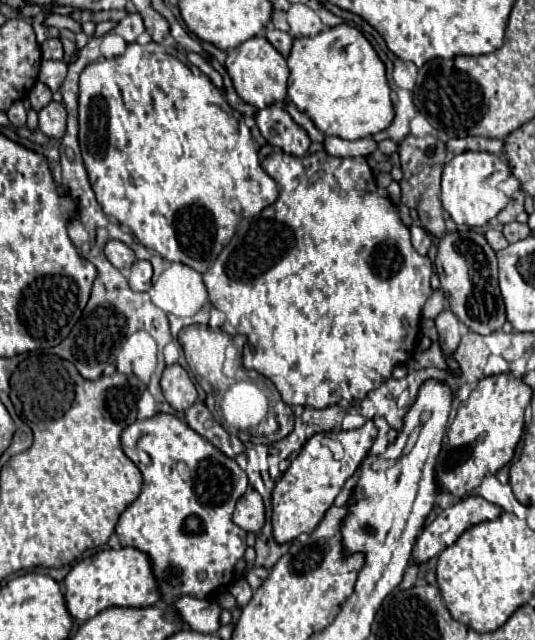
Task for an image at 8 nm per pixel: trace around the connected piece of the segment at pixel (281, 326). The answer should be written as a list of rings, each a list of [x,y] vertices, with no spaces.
[[[318,151],[318,153],[308,153],[308,155],[304,155],[304,157],[294,157],[294,155],[286,155],[286,153],[270,153],[266,159],[264,159],[264,163],[262,163],[262,167],[264,167],[264,171],[278,183],[278,189],[280,189],[280,197],[278,197],[278,201],[276,203],[272,203],[270,207],[266,207],[260,215],[256,215],[256,217],[252,217],[252,219],[244,219],[240,225],[238,225],[238,229],[236,229],[236,233],[234,233],[234,237],[232,237],[232,241],[222,249],[222,253],[218,255],[218,259],[214,261],[214,265],[204,273],[204,281],[202,281],[202,275],[198,273],[198,271],[194,271],[192,267],[188,267],[188,265],[184,265],[184,263],[172,263],[164,273],[160,273],[158,275],[158,279],[154,281],[152,279],[152,287],[146,293],[150,295],[150,301],[154,301],[154,305],[158,305],[164,313],[166,313],[166,317],[170,315],[170,327],[172,327],[172,334],[170,331],[170,335],[174,335],[176,337],[176,333],[182,329],[182,327],[187,327],[193,324],[204,324],[207,325],[210,316],[211,304],[216,307],[216,309],[220,309],[220,311],[224,311],[226,313],[226,323],[222,325],[222,329],[226,331],[226,333],[230,333],[230,335],[238,335],[238,333],[242,333],[242,335],[246,335],[248,337],[248,341],[250,341],[250,345],[254,347],[254,359],[252,359],[252,367],[258,371],[258,373],[262,373],[262,375],[266,375],[274,385],[276,385],[276,389],[280,391],[280,395],[282,395],[282,401],[286,403],[286,405],[302,405],[302,407],[314,407],[314,409],[322,409],[322,407],[328,407],[328,405],[334,405],[334,403],[340,403],[342,399],[346,399],[346,401],[352,401],[352,399],[356,399],[356,401],[360,401],[360,399],[364,399],[366,395],[368,395],[368,391],[372,391],[372,389],[376,389],[376,387],[380,387],[384,381],[388,381],[390,377],[392,377],[392,369],[396,367],[396,365],[400,365],[400,363],[404,363],[410,355],[412,355],[412,351],[414,351],[414,347],[416,347],[416,339],[418,339],[418,331],[420,331],[420,319],[422,319],[422,307],[424,307],[424,303],[426,303],[426,299],[430,297],[430,293],[432,293],[432,287],[430,287],[430,275],[432,275],[432,263],[430,263],[430,259],[428,257],[422,257],[422,255],[418,255],[416,251],[414,251],[414,247],[412,247],[412,243],[410,243],[410,231],[408,231],[408,227],[400,221],[400,217],[398,217],[398,211],[396,211],[396,205],[390,201],[390,199],[384,199],[384,197],[380,197],[378,195],[378,191],[376,191],[376,185],[374,185],[374,173],[372,173],[372,169],[368,167],[368,161],[366,161],[366,157],[334,157],[334,155],[328,155],[326,151]]]

